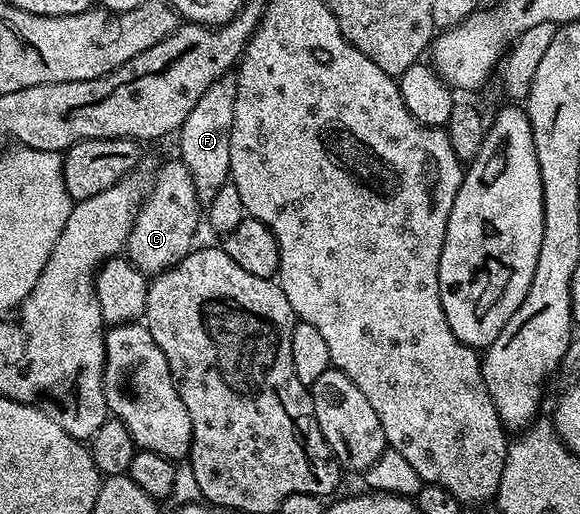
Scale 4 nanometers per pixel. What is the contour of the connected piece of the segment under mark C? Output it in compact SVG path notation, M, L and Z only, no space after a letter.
M179 160L168 162L151 183L144 205L136 214L136 223L126 243L126 257L146 276L155 276L178 264L197 245L196 229L202 226L202 203L194 192L194 180Z

